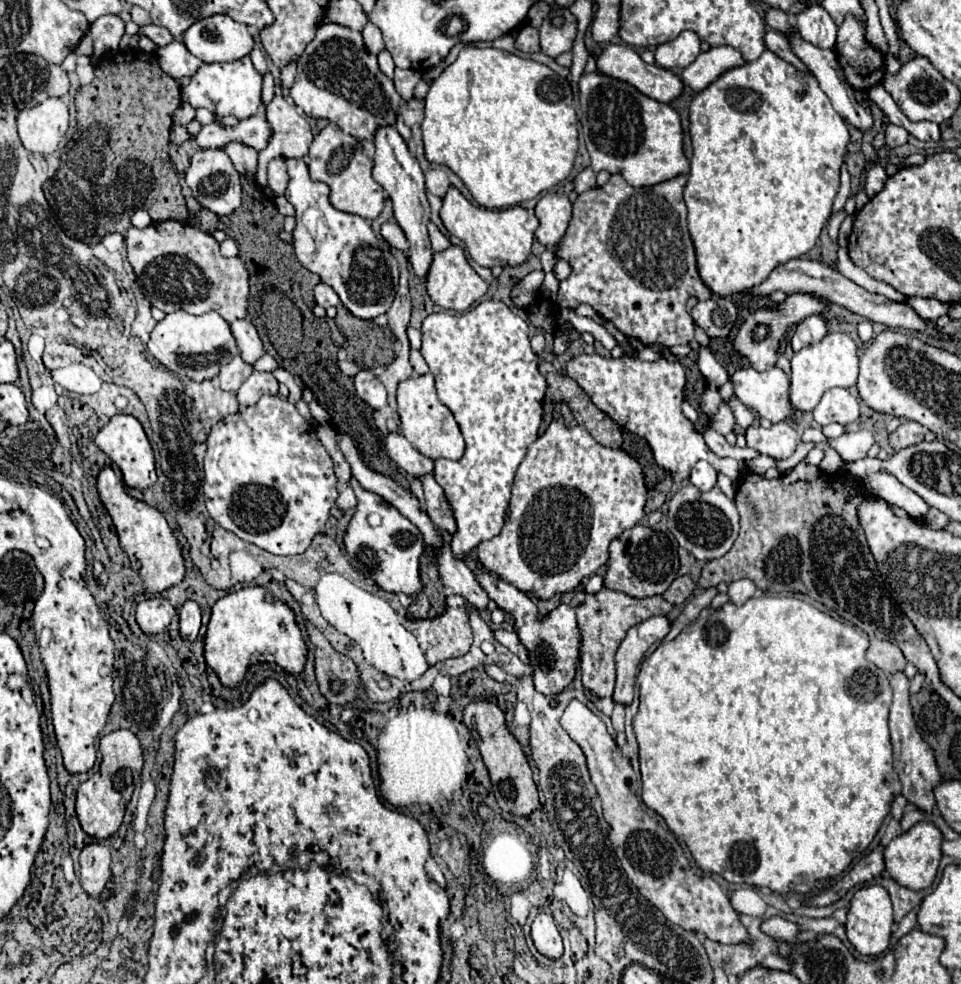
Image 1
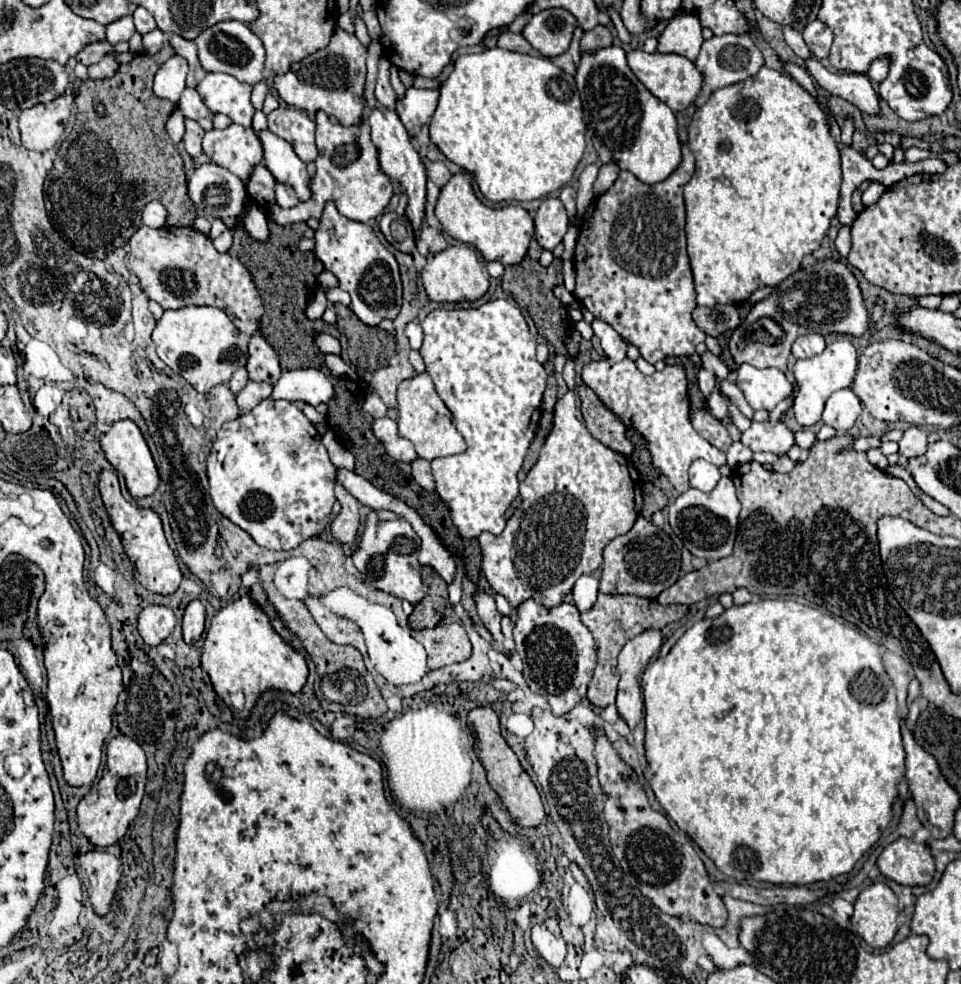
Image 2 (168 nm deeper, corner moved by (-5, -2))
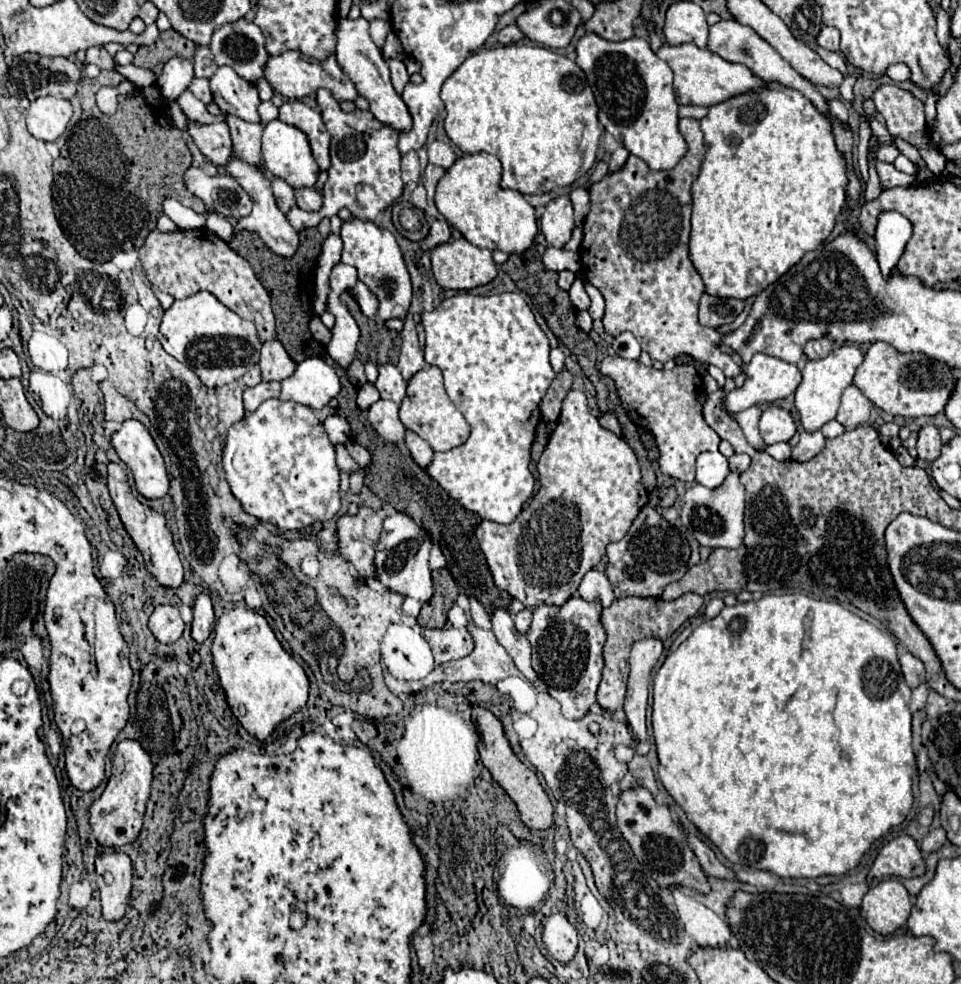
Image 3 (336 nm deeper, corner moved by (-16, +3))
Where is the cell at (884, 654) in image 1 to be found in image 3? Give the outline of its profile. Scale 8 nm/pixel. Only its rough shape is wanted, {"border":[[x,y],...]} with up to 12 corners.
{"border":[[902,653],[900,665],[910,689],[924,683],[924,665]]}

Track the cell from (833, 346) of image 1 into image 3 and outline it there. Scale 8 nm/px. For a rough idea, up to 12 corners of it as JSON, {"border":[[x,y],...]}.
{"border":[[858,345],[806,363],[794,405],[808,433],[836,417],[864,355]]}

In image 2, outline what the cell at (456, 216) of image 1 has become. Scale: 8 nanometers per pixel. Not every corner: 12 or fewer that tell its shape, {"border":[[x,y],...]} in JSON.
{"border":[[467,174],[441,188],[435,216],[487,262],[519,264],[535,234],[527,210],[489,208]]}

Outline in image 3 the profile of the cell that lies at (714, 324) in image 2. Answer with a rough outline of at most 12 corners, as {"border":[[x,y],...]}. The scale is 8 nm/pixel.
{"border":[[708,293],[700,299],[700,325],[732,323],[744,309],[740,299]]}

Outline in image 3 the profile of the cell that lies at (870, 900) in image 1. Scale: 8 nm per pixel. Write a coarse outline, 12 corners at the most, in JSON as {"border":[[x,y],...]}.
{"border":[[898,879],[874,885],[860,905],[866,923],[890,935],[910,917]]}

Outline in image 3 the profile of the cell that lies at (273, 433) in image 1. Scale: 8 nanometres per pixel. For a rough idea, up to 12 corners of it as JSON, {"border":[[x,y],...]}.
{"border":[[268,399],[228,429],[226,479],[282,531],[340,509],[312,409]]}

